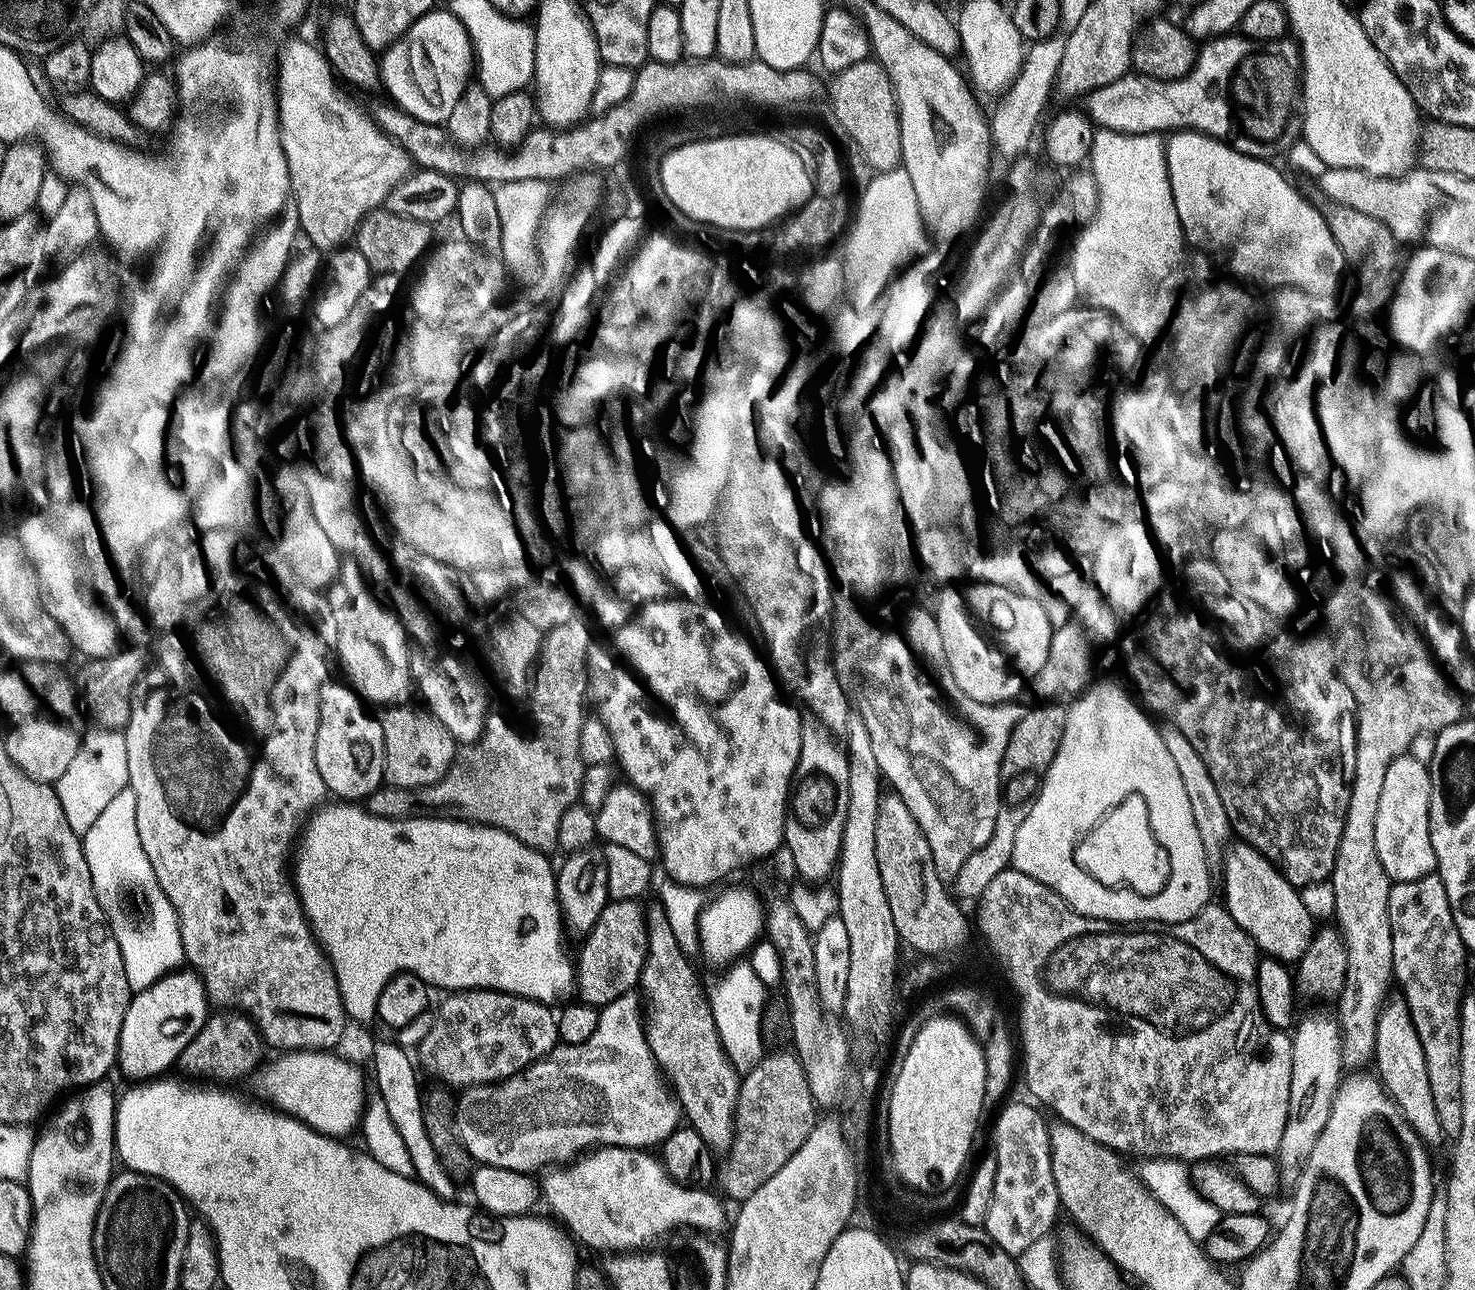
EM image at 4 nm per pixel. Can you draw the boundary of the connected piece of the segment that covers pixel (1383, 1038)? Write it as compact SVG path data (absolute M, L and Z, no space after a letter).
M1396 994L1384 1001L1378 1014L1378 1026L1374 1034L1374 1072L1388 1097L1400 1107L1400 1113L1425 1145L1433 1146L1445 1139L1442 1126L1438 1122L1438 1110L1434 1106L1434 1094L1430 1090L1430 1074L1426 1070L1426 1054L1422 1042L1418 1042L1418 1030L1410 1018L1403 995Z

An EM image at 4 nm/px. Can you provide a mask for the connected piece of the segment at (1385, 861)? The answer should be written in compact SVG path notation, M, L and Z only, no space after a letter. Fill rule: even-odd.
M1405 754L1399 756L1386 770L1382 778L1382 798L1378 798L1378 818L1374 818L1374 846L1378 850L1378 862L1386 870L1389 880L1417 880L1436 872L1434 846L1430 842L1430 774L1428 764Z

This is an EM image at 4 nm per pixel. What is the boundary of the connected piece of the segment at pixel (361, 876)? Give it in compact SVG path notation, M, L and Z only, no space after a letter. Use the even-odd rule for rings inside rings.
M324 802L319 805L307 817L306 823L303 825L302 831L298 836L298 843L294 848L294 859L290 864L290 879L294 885L296 897L300 900L301 907L304 908L304 917L308 920L308 925L312 928L312 933L316 936L332 964L332 969L336 975L336 981L340 987L340 993L344 999L344 1011L348 1014L349 1021L356 1020L373 1020L377 1019L377 1010L379 995L382 994L383 988L400 973L412 973L418 978L424 980L425 984L433 989L444 988L443 990L467 990L470 988L491 988L494 992L513 992L515 996L529 996L532 1000L541 1002L552 1002L555 996L564 996L567 992L571 993L574 988L574 960L564 949L564 940L566 941L566 929L563 919L560 915L560 904L556 901L556 874L554 864L551 864L549 857L543 852L534 850L530 846L526 846L522 842L518 842L518 838L514 838L514 834L506 834L506 830L498 830L491 828L485 824L467 824L465 820L450 820L447 818L437 818L435 816L408 816L404 820L395 820L394 818L378 818L373 812L368 811L367 807L361 806L356 802Z

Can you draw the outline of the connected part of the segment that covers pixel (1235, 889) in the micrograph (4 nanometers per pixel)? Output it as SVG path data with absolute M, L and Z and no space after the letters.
M1232 842L1223 849L1224 860L1224 897L1222 903L1228 912L1246 930L1246 934L1256 944L1257 949L1264 956L1272 956L1275 960L1285 962L1299 962L1304 951L1310 946L1314 931L1314 919L1303 906L1302 898L1297 888L1276 869L1268 859L1249 844Z

